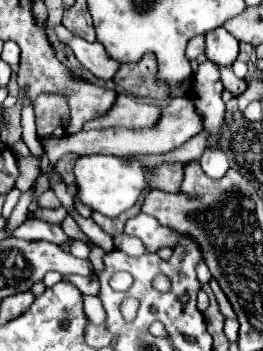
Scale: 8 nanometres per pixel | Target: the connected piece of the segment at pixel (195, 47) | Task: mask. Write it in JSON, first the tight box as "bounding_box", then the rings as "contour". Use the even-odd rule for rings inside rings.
{"bounding_box":[187,36,205,60],"contour":[[[195,36],[187,44],[187,58],[195,60],[203,50],[205,50],[205,38],[203,36]]]}

